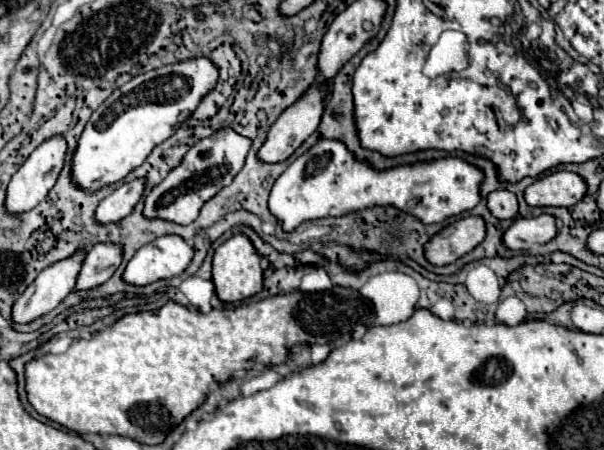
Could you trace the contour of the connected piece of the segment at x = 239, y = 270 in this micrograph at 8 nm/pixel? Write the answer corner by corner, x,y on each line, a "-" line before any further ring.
233,235
225,243
215,249
213,257
213,285
215,293
223,303
235,303
247,299
263,289
263,271
261,271
261,257
253,249
251,241
245,235

